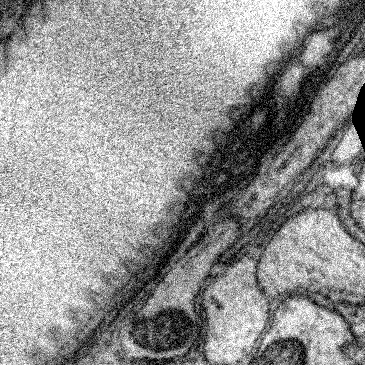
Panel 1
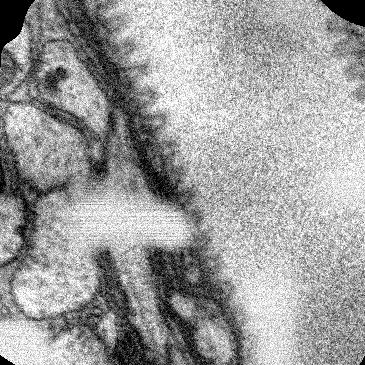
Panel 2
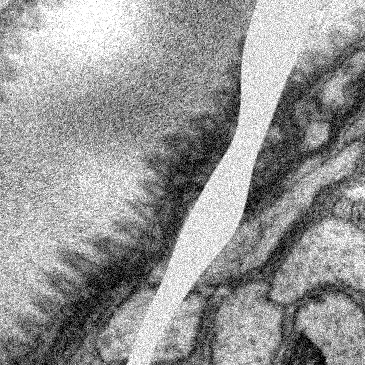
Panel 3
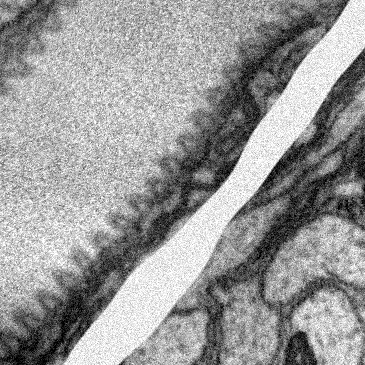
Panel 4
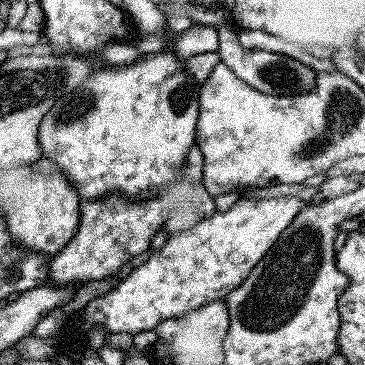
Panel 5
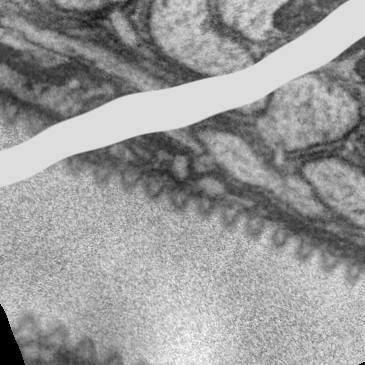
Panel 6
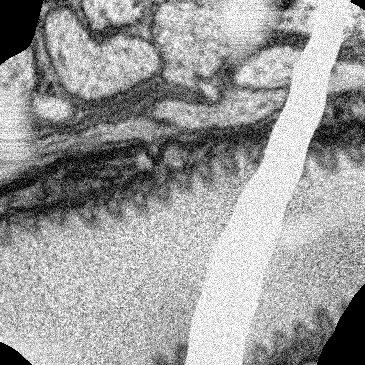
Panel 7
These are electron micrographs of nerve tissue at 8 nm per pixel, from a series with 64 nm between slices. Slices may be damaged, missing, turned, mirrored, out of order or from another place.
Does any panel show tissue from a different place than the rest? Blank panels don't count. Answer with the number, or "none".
5

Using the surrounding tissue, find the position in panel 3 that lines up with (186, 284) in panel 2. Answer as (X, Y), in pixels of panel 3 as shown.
(288, 138)

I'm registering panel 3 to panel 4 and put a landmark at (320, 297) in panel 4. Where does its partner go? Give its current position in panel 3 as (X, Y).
(326, 297)

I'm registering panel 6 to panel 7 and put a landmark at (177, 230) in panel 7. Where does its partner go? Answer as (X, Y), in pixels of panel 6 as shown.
(169, 240)

